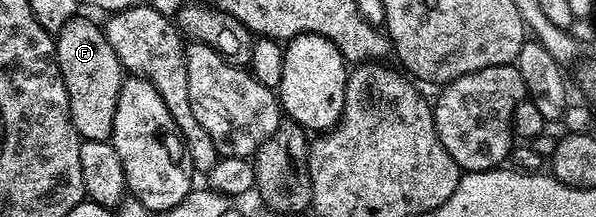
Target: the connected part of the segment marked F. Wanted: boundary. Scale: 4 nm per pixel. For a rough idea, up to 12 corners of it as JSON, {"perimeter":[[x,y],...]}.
{"perimeter":[[69,19],[55,61],[73,127],[110,141],[125,70],[104,26]]}

